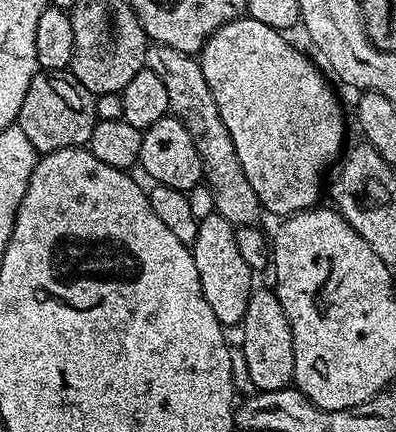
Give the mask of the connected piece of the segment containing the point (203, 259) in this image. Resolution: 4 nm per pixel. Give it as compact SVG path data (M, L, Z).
M211 213L199 219L195 244L191 247L191 255L197 264L197 276L201 280L201 292L209 308L213 308L213 316L217 316L225 328L238 327L242 323L245 304L249 304L253 289L253 272L237 248L235 227L225 216Z

